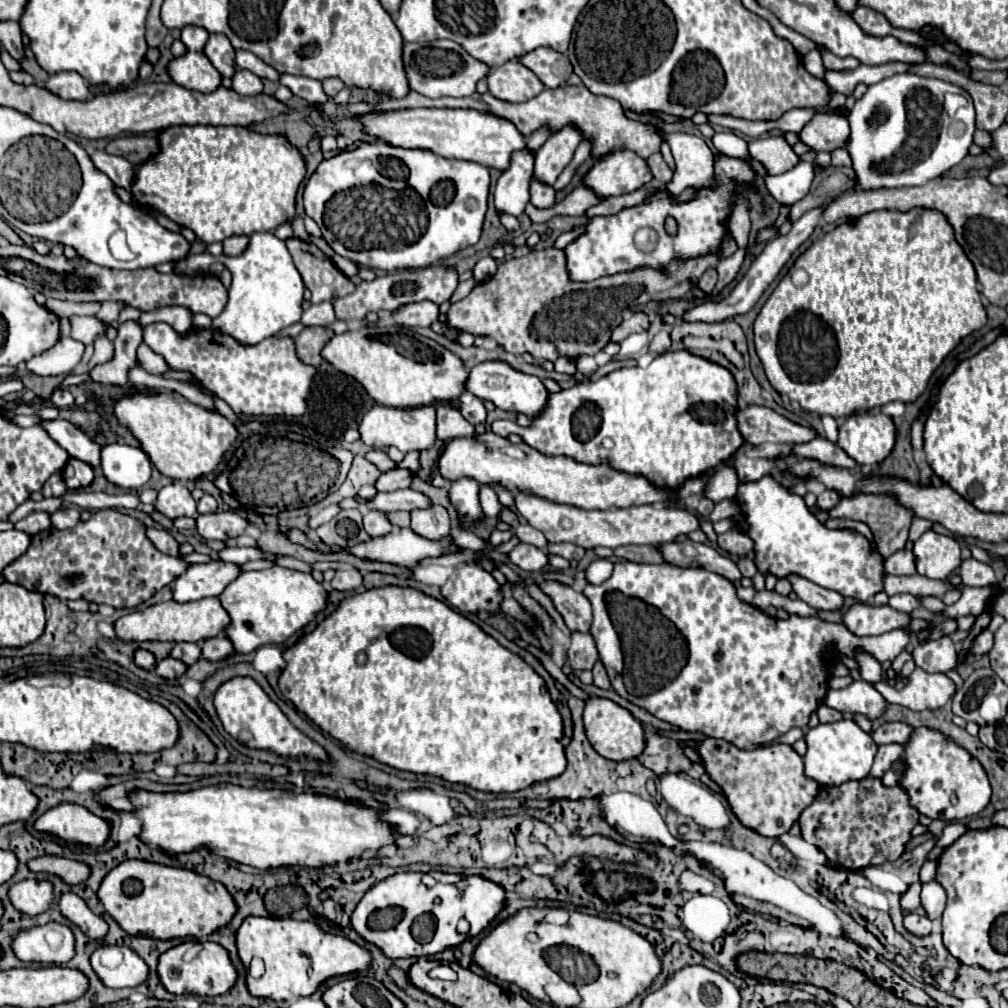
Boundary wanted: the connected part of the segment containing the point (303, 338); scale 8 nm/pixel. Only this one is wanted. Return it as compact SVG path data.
M307 327L303 333L295 337L297 357L309 365L321 363L321 349L335 333L329 327Z

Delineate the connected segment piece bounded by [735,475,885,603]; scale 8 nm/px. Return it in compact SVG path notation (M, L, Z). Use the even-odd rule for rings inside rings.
M773 475L759 481L741 481L735 501L747 521L747 535L753 541L755 567L777 579L799 575L819 587L869 603L883 591L883 555L855 529L827 529L805 505L805 499L783 487Z

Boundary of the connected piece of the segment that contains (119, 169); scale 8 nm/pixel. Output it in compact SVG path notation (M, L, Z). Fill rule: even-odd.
M95 151L91 155L97 169L101 169L117 187L123 187L131 191L131 185L135 181L135 165L131 165L127 159L117 155L107 155L103 151Z

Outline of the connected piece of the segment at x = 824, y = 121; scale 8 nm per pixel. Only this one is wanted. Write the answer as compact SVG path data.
M817 113L799 133L801 141L809 145L813 151L835 151L847 145L849 137L849 121L843 115L833 113Z

